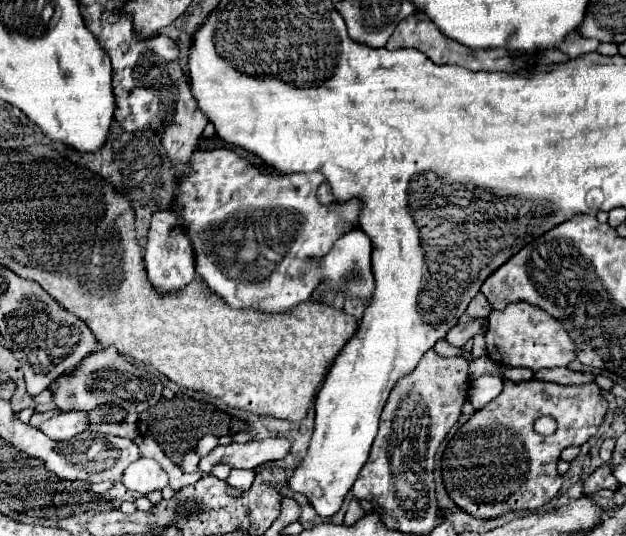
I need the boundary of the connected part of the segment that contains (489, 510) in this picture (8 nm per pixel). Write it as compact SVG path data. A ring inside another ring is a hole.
M504 380L502 392L482 410L476 410L472 418L454 434L448 442L442 458L444 486L452 500L476 518L494 518L510 510L538 510L542 504L552 500L562 486L562 476L556 470L560 452L568 446L580 446L596 434L598 424L608 412L608 402L598 384L562 386L554 382L512 382ZM540 416L552 416L558 422L558 430L552 436L540 436L534 430L534 422Z

